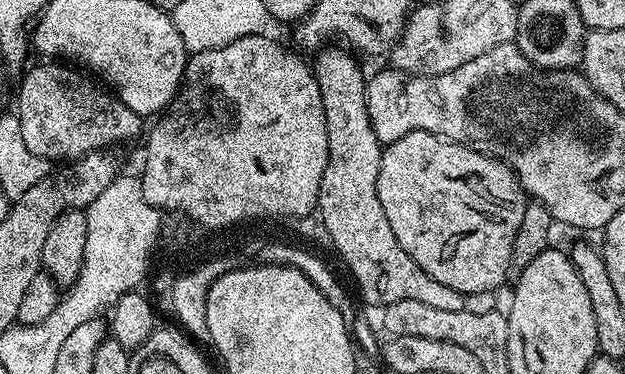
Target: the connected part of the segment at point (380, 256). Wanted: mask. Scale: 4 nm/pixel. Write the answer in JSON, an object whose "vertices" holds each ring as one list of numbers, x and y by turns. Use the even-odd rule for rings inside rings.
{"vertices":[[326,47,317,54,318,57,312,61,314,70,314,78,320,87,320,95,324,99,324,119,328,127,328,167,324,167,324,179,320,179,320,195,318,196,318,204,316,213,321,218,324,227,328,229,330,236,330,244,334,249,338,248,338,253,342,256,344,264,350,268,350,273,354,276,354,281,358,284,358,289,362,292,362,297,370,305,378,305,377,307,385,307,392,303,400,303,400,299,417,299,419,303,425,303,432,307,437,307,444,311,460,311,464,309,465,293,460,291,452,291,452,287,444,287,444,283,439,283,437,279,432,279,432,275,428,275,428,271,424,271,412,259,412,255,408,255,408,251,404,251,404,247,400,247,400,243,396,243,396,235,392,235,392,227,388,223,388,218,384,216,384,207,380,207,380,199,376,191,376,183,380,175,380,159,382,158,383,142,379,141,376,131,372,131,372,119,368,119,368,103,366,102,366,82,367,74,362,74,362,69,358,66,359,58,355,56,349,48,334,49,338,47]]}

